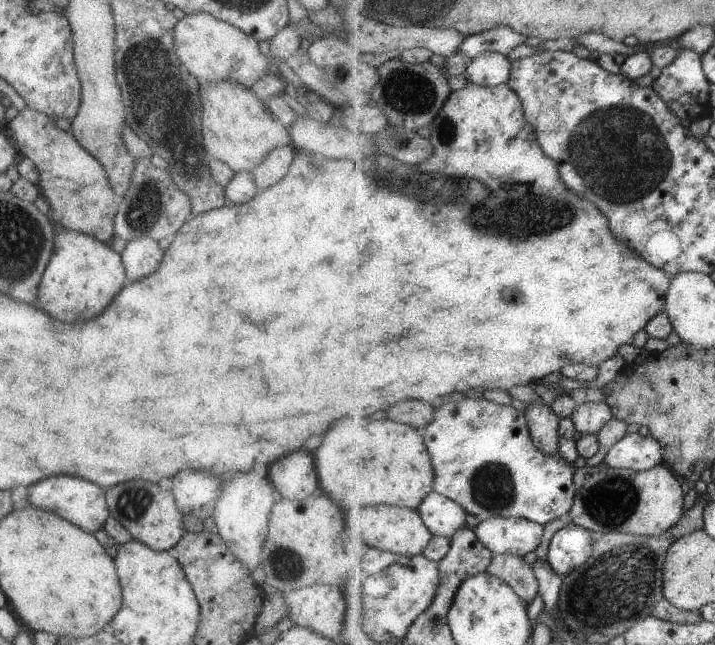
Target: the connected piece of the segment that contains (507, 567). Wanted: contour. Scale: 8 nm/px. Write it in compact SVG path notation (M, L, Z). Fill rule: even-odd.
M498 553L492 559L488 572L505 580L525 604L533 602L539 594L539 580L535 570L524 557Z

